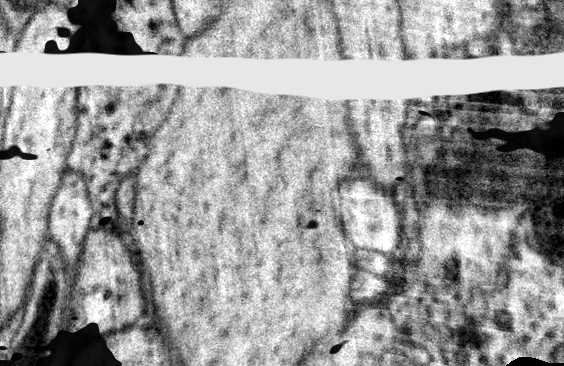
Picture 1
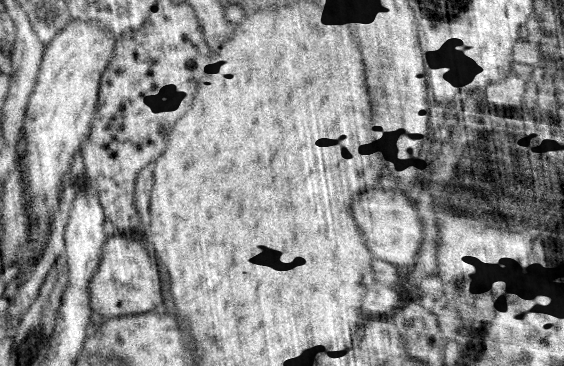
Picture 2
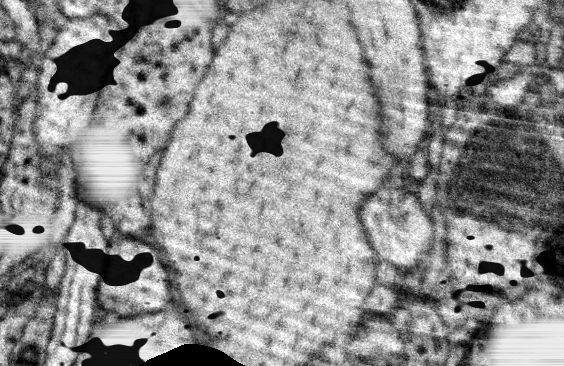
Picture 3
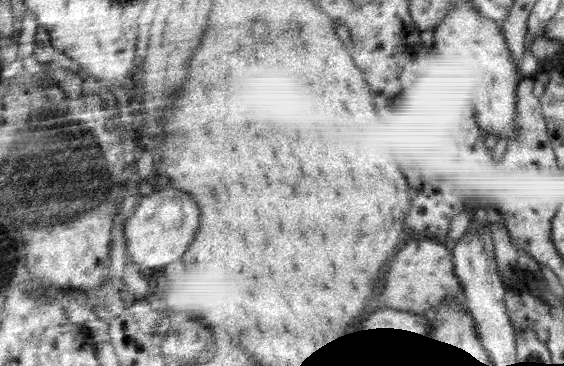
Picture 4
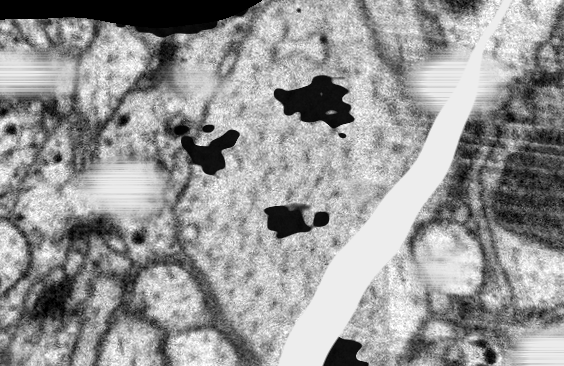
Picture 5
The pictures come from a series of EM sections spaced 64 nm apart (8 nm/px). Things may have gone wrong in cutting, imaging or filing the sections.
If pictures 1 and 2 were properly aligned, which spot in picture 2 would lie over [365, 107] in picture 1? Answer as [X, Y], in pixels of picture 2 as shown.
[383, 113]

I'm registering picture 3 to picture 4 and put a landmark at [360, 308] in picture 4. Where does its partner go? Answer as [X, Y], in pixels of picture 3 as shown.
[203, 308]

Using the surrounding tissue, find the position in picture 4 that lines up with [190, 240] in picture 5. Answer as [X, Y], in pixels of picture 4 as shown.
[391, 217]

